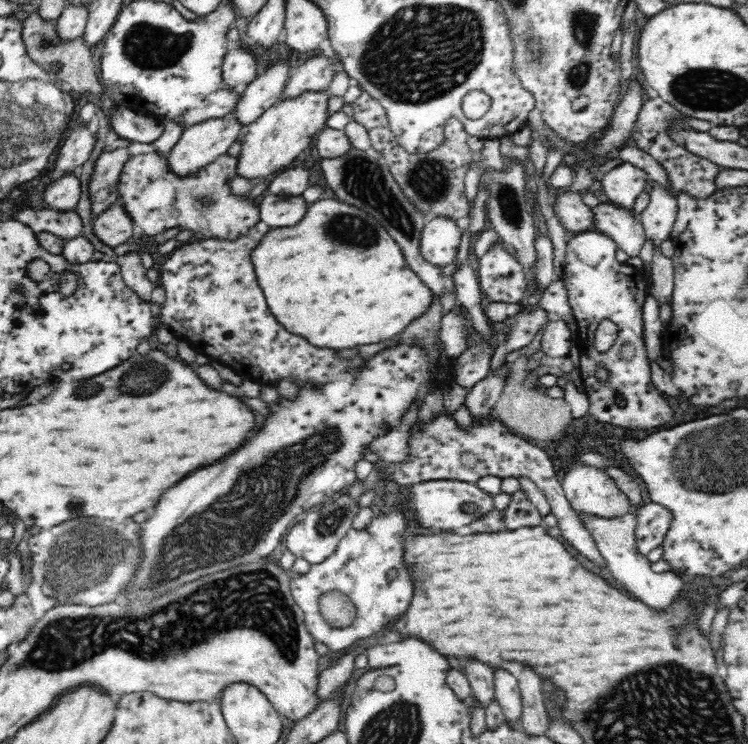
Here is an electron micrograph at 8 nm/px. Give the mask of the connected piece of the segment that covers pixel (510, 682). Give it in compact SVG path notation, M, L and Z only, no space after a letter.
M498 670L494 674L495 698L497 704L504 713L505 722L516 722L521 718L523 711L521 691L518 688L516 678L512 678L512 674L508 674L506 670Z

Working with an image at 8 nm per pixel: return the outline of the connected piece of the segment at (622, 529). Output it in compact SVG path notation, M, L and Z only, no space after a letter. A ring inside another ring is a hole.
M634 510L618 518L604 519L592 517L582 521L589 528L590 534L600 551L600 555L606 560L612 576L632 596L636 596L640 602L648 604L654 610L666 610L680 596L680 590L682 590L682 584L684 584L685 579L682 580L682 577L676 576L670 571L663 571L660 574L652 572L651 563L648 562L646 556L639 554L638 550L636 550L636 541L634 541L636 517L634 517Z

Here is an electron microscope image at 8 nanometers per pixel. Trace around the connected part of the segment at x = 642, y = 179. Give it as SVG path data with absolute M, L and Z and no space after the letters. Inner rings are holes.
M627 161L616 165L604 175L597 192L605 201L636 217L634 202L638 194L646 191L648 185L648 174L644 169Z

